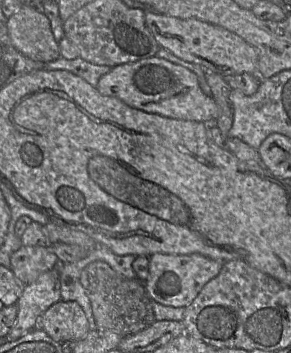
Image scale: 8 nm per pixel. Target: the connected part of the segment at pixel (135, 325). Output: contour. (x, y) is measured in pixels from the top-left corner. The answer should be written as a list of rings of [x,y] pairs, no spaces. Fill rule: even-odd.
[[[95,260],[83,269],[80,280],[90,299],[98,329],[126,337],[146,329],[156,321],[152,299],[144,282],[138,278],[127,278],[113,270],[106,262]]]

